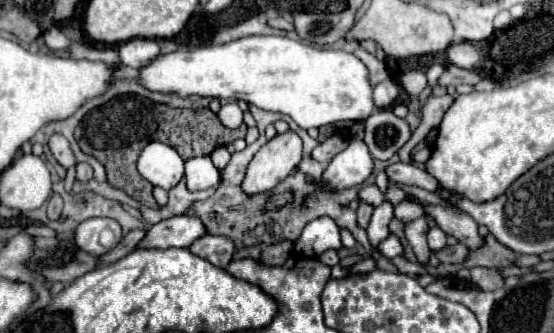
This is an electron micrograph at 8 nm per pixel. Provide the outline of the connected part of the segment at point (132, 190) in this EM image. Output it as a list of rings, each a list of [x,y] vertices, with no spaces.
[[[120,96],[116,100],[110,100],[106,106],[92,110],[84,116],[80,126],[76,128],[74,136],[78,140],[78,146],[84,154],[94,156],[98,162],[104,164],[108,182],[114,188],[124,190],[134,200],[148,208],[158,208],[154,196],[152,196],[152,184],[146,182],[138,168],[138,156],[142,148],[148,142],[164,142],[174,146],[184,160],[190,160],[194,156],[208,156],[218,146],[226,146],[238,138],[246,136],[248,126],[242,124],[236,130],[230,130],[220,124],[218,116],[210,112],[210,108],[198,108],[198,110],[174,110],[164,104],[154,104],[148,98],[142,96]]]

